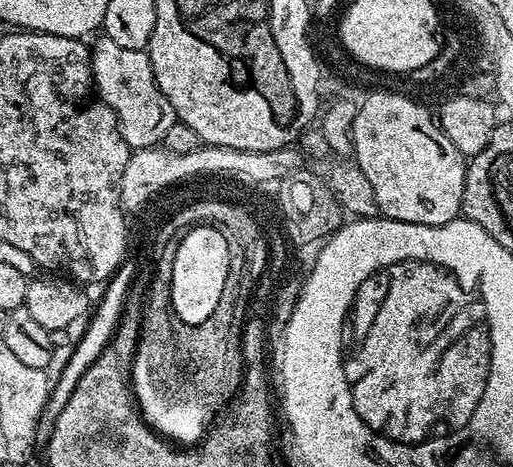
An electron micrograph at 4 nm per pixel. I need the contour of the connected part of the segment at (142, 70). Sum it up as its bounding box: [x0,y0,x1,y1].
[91,36,177,151]

